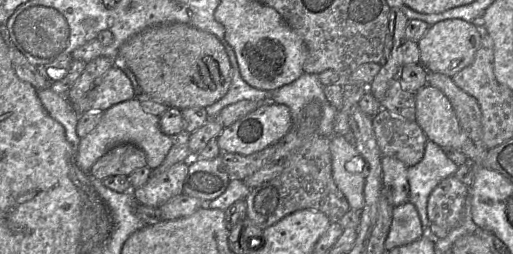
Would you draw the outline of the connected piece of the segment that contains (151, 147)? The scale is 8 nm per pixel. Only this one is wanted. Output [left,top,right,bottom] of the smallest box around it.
[76,97,175,173]

